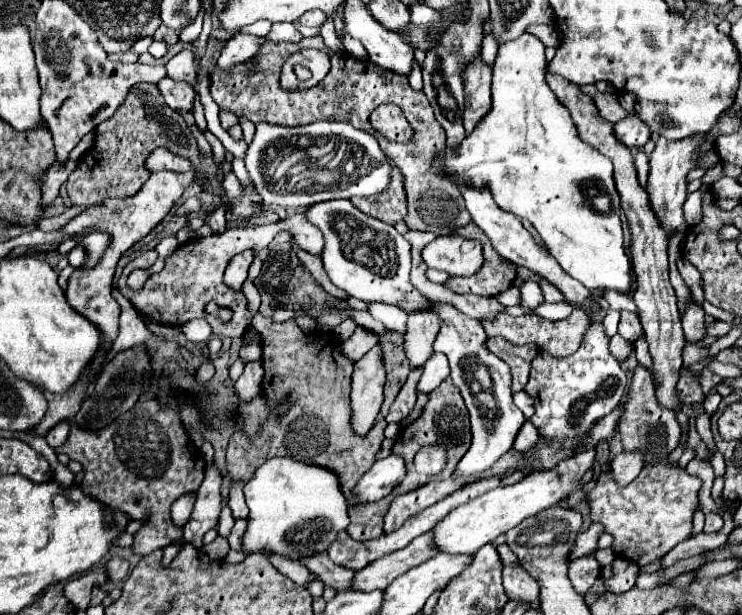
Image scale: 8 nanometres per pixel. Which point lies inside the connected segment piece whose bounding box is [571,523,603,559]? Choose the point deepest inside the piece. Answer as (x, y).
(586, 543)

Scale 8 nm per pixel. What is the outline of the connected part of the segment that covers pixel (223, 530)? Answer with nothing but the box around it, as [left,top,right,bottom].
[217,507,235,537]

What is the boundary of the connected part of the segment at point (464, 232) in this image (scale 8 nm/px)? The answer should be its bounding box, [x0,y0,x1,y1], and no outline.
[447,223,515,297]

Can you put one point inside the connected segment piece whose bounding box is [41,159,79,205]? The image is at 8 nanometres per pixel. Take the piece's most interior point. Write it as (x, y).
(56, 176)

